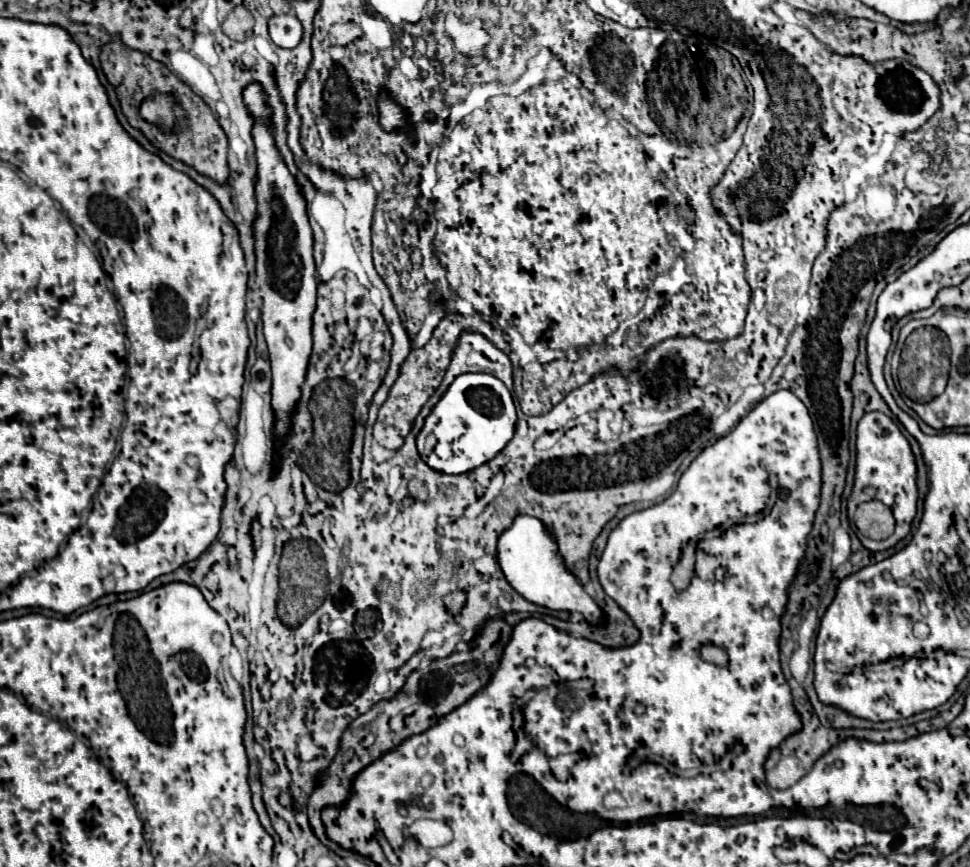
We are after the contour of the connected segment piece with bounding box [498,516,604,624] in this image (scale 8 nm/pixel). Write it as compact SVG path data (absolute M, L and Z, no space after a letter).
M516 516L514 524L498 540L498 562L512 588L526 600L552 610L576 610L586 618L588 624L600 624L600 620L604 620L604 616L600 616L600 606L588 598L576 578L568 574L556 544L546 534L540 520L532 516Z

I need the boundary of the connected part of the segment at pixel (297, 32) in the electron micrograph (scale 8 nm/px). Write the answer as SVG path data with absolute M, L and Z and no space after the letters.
M278 14L268 20L270 40L280 48L296 48L302 40L302 24L292 14Z

